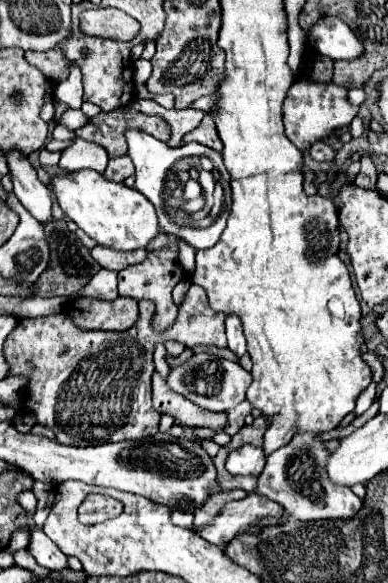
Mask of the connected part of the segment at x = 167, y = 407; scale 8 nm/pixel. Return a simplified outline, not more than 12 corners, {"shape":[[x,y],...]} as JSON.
{"shape":[[155,370],[153,408],[185,428],[221,430],[225,414],[175,394]]}

